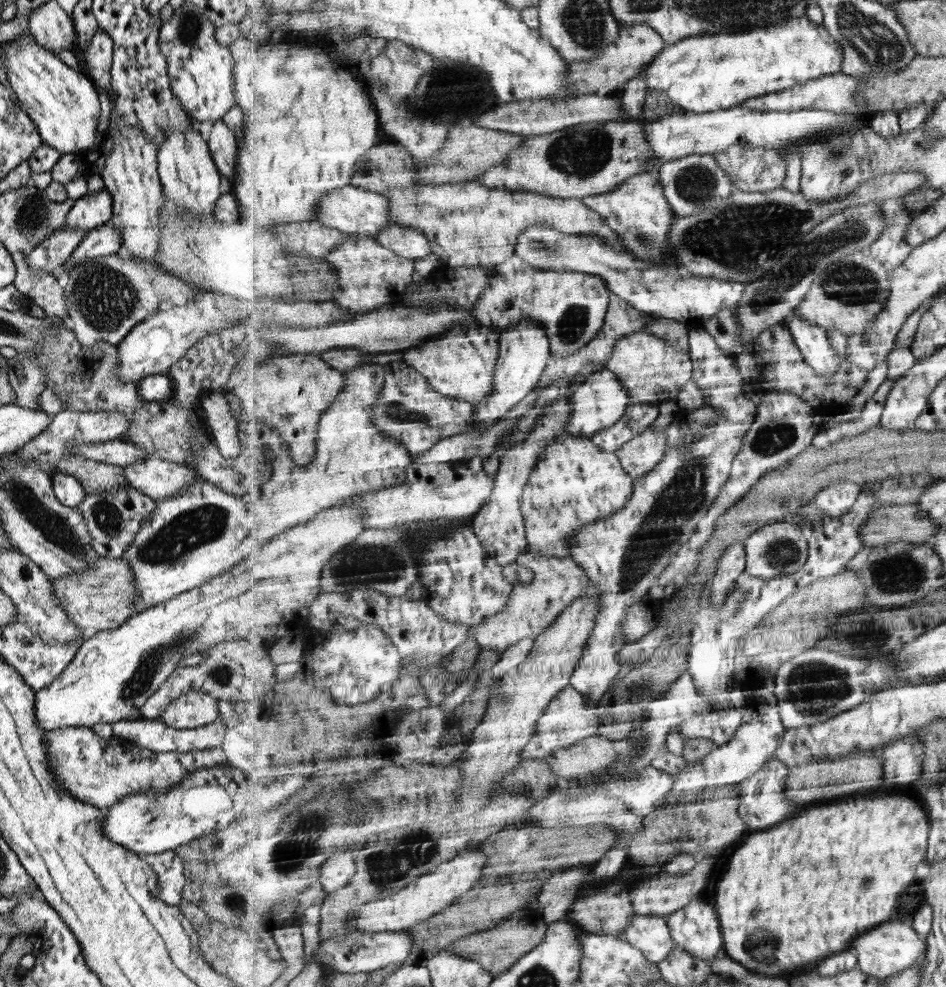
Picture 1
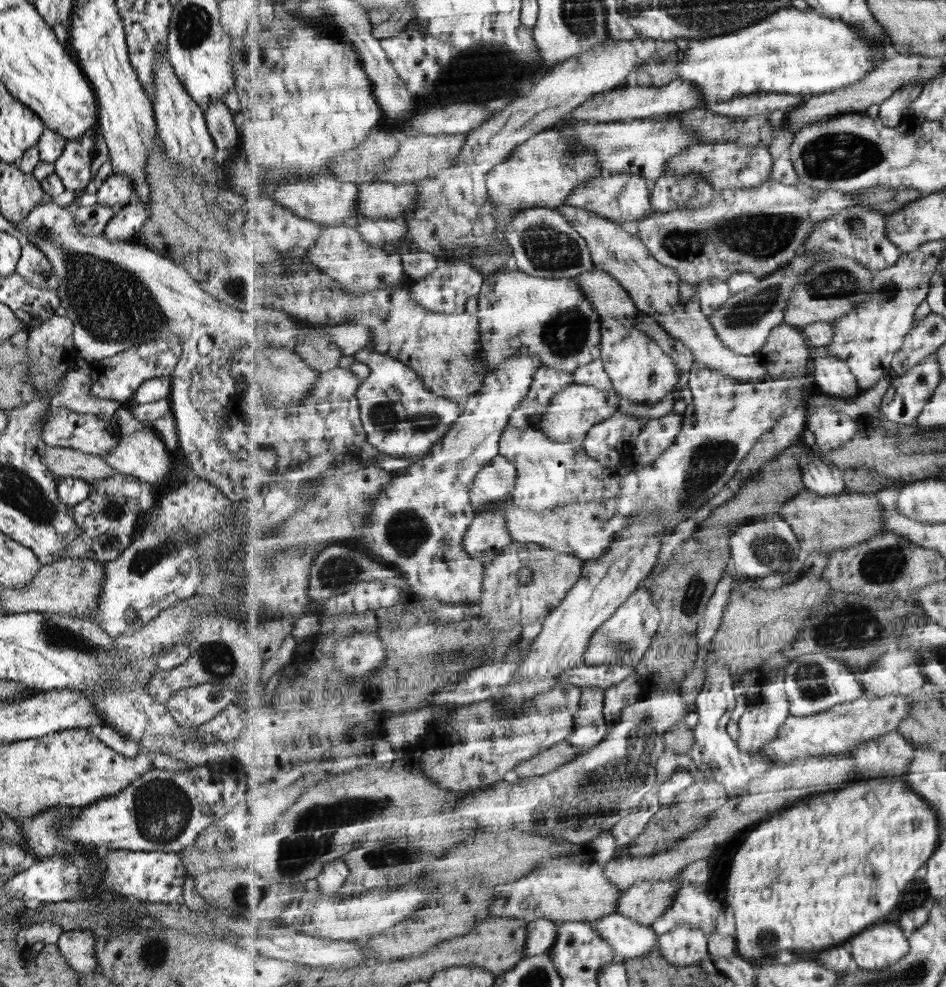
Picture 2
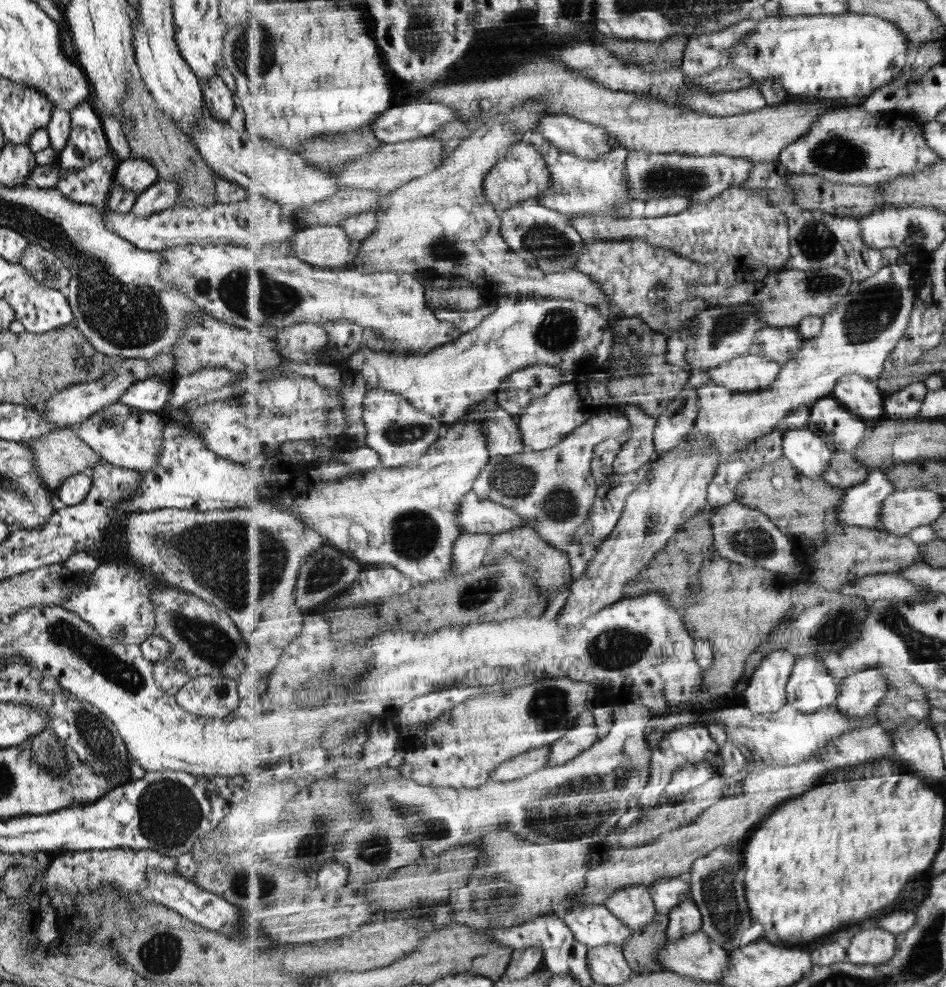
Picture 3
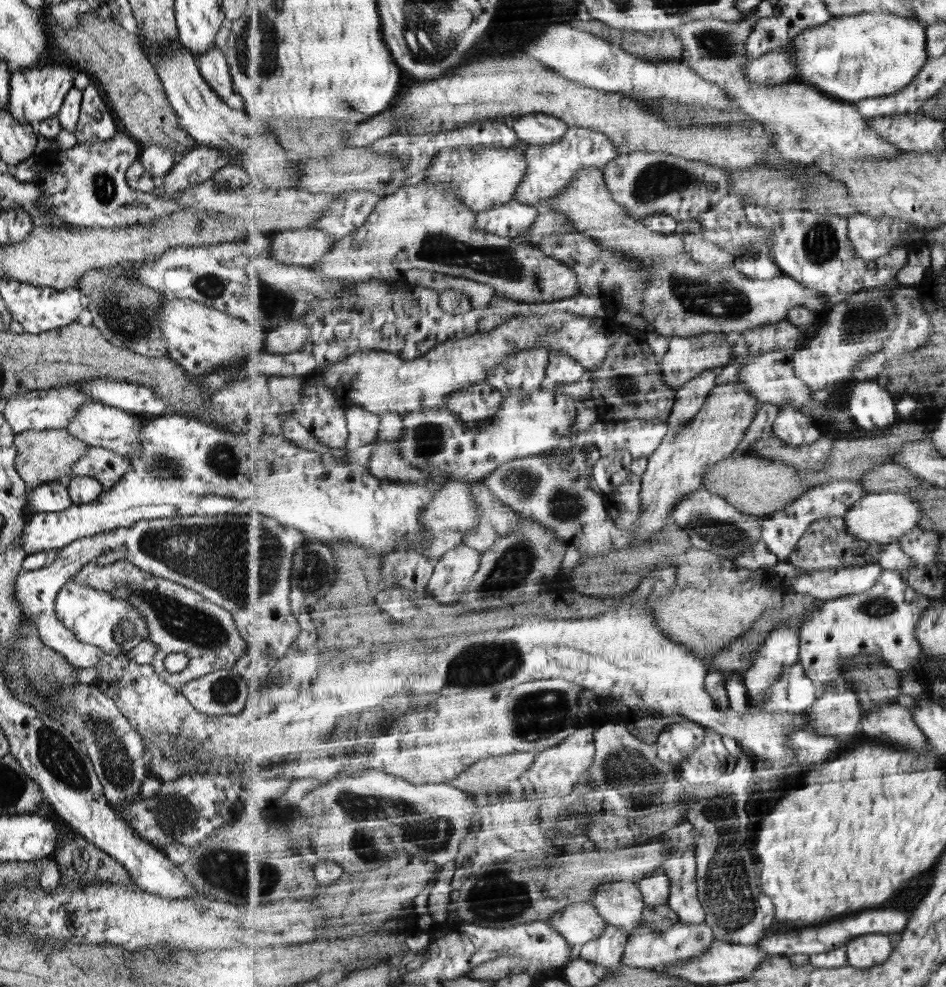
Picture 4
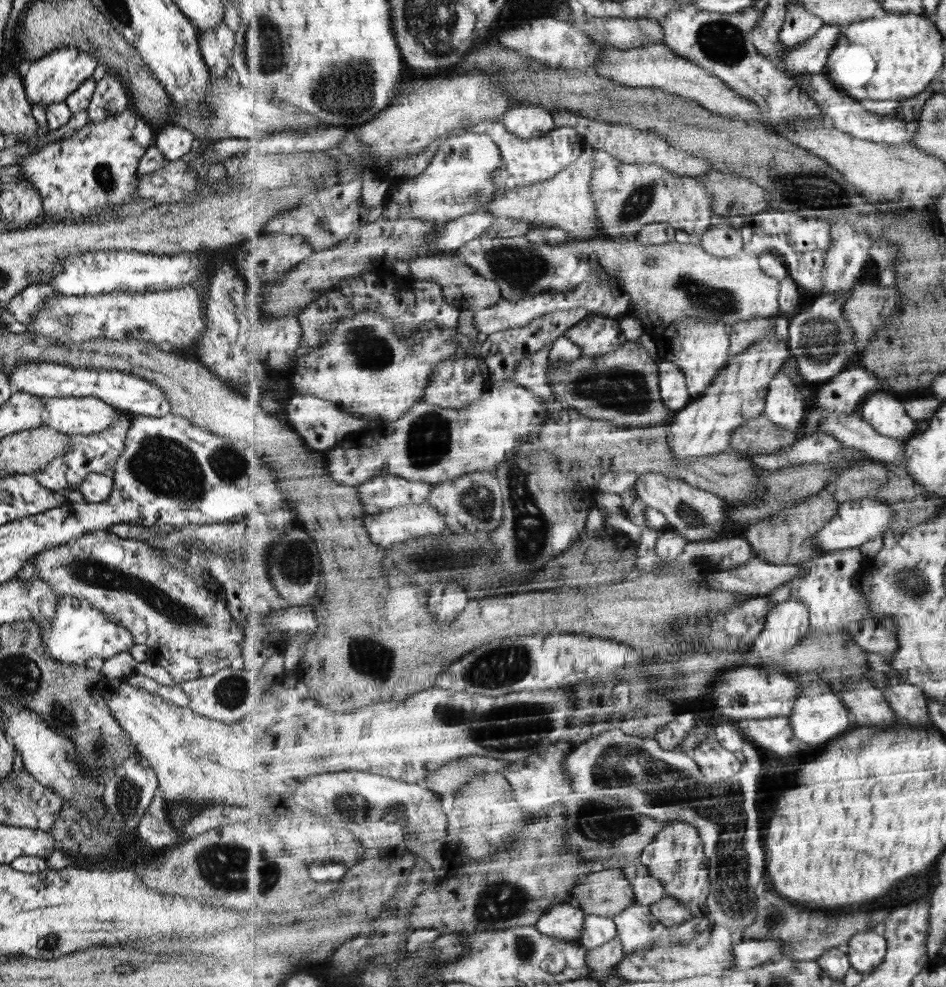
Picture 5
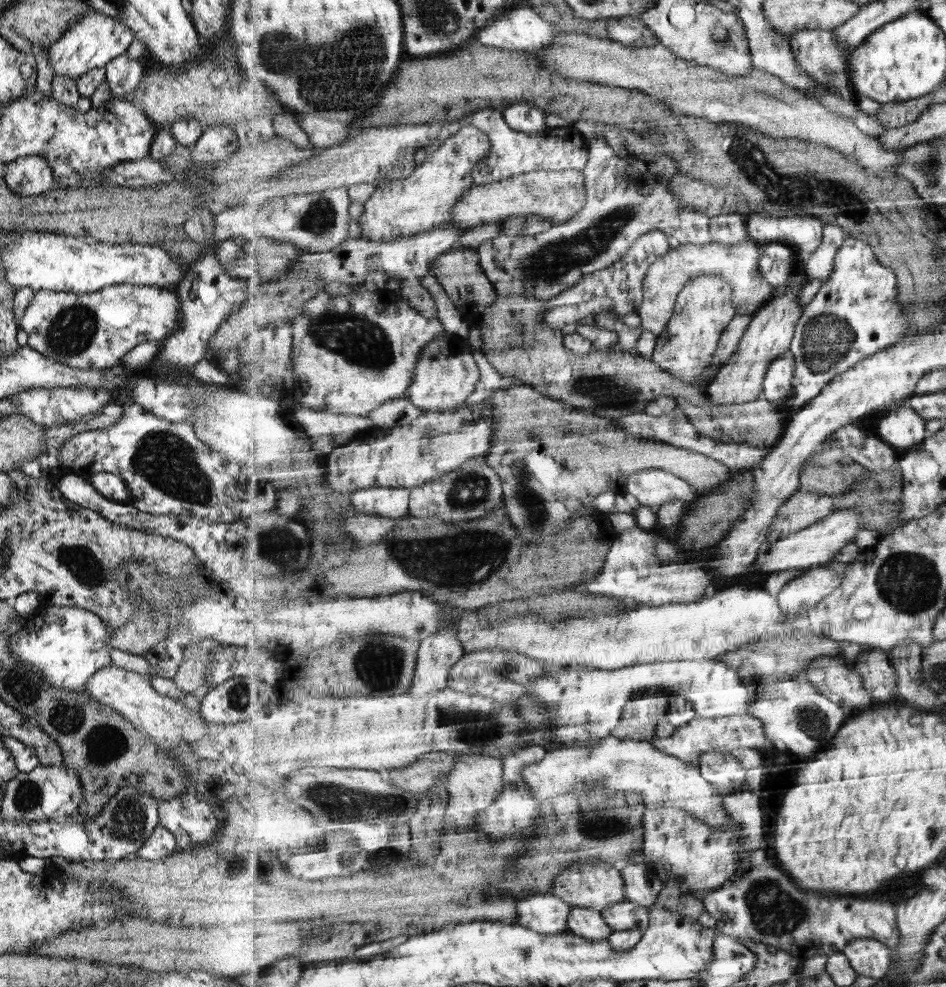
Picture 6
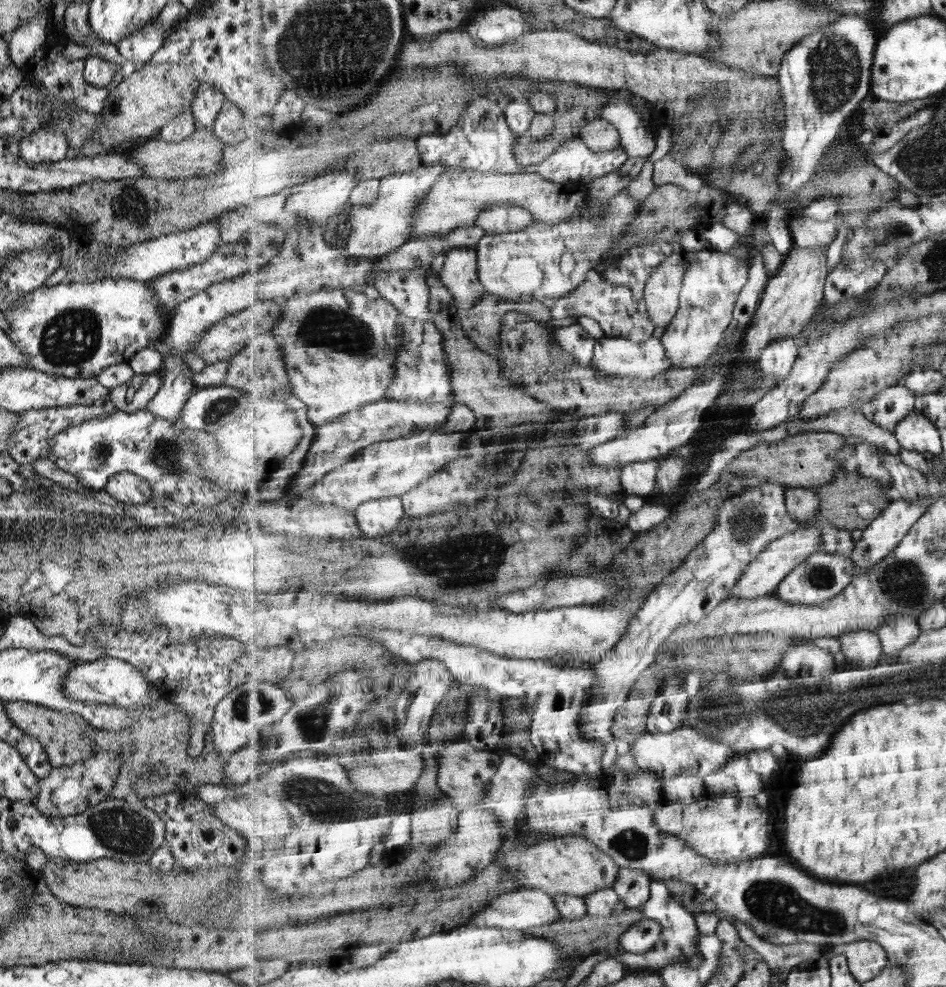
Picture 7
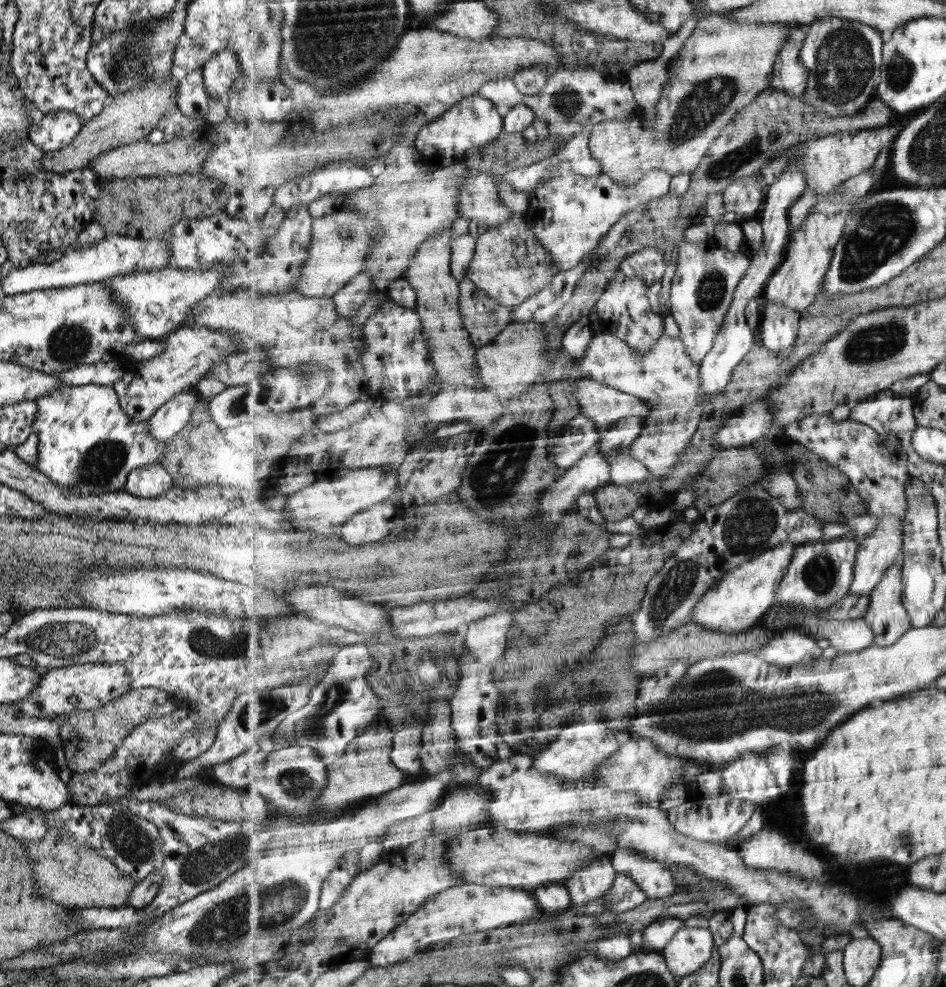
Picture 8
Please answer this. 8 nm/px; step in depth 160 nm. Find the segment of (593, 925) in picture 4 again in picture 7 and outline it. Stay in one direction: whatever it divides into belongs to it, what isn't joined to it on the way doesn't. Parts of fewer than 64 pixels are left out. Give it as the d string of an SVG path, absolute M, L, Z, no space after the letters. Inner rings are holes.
M521 888L521 890L512 891L492 900L485 909L475 913L465 925L472 922L478 927L516 929L517 932L522 932L524 929L549 926L561 918L561 914L557 910L556 900L552 895L539 889Z

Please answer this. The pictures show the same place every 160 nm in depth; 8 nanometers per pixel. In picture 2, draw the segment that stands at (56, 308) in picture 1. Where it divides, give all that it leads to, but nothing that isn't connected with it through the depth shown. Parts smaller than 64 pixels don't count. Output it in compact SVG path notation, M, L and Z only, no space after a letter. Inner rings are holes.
M35 245L21 248L14 272L35 289L56 291L59 287L58 276L53 272L50 262Z

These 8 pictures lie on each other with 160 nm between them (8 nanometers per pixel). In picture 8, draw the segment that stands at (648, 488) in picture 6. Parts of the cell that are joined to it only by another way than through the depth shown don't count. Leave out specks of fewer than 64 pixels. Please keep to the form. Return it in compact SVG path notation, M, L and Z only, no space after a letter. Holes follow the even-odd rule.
M640 416L627 417L601 430L599 450L604 452L611 463L610 483L637 484L651 475L650 470L641 461L627 452L627 447L640 437L644 419L645 417Z

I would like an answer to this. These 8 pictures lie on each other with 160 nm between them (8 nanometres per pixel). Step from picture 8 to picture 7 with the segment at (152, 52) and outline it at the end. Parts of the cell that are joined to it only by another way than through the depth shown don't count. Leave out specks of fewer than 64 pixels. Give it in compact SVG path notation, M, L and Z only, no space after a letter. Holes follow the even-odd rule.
M86 56L84 59L84 67L82 75L84 76L85 82L95 87L106 88L107 85L112 83L112 78L116 75L117 71L122 72L120 80L131 74L131 72L137 72L137 66L131 66L126 60L119 60L117 62L108 62L104 58L99 56Z

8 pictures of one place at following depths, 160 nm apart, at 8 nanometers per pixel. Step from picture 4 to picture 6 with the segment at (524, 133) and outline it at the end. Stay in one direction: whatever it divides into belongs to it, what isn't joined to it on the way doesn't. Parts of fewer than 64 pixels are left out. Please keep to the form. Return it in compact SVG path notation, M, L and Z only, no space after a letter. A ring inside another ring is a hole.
M519 102L503 111L506 121L517 132L537 133L549 123L543 109L535 107L531 102Z

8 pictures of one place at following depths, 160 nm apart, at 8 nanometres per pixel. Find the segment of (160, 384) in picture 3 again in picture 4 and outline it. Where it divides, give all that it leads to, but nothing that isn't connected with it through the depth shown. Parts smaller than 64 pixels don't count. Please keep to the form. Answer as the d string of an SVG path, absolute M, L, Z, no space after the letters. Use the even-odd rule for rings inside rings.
M98 378L97 380L66 382L59 387L73 387L87 393L92 400L134 415L155 414L159 416L167 412L165 400L153 389L139 383Z

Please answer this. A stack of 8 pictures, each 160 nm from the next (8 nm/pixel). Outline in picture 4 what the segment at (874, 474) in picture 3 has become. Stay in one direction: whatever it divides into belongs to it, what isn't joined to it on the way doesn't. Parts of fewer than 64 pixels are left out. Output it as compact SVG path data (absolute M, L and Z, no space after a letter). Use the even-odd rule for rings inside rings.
M837 479L824 485L813 486L788 507L764 516L762 538L769 550L778 556L779 561L785 561L815 521L832 517L845 518L866 494L868 493L861 479Z

